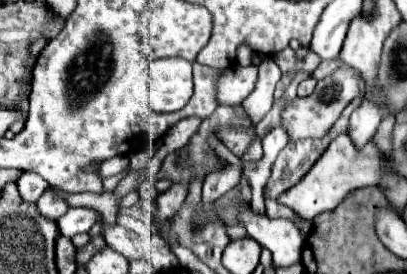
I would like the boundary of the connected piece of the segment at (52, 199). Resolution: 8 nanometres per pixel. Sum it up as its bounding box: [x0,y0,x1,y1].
[36,193,68,221]

